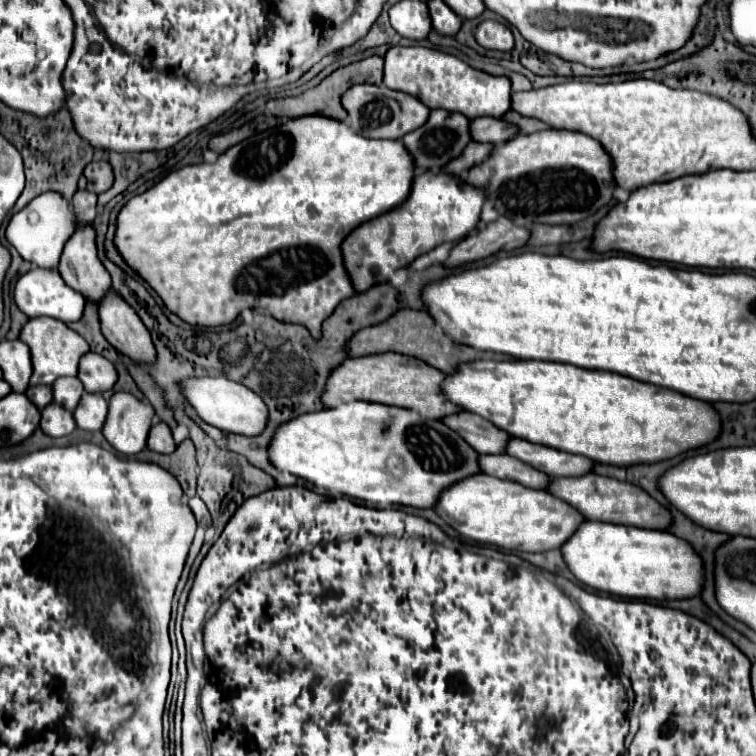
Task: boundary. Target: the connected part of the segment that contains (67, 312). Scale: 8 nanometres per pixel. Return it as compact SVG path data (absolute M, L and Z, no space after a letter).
M31 268L27 274L23 274L17 280L15 286L15 302L19 306L19 310L23 314L27 314L29 318L37 318L37 316L51 316L57 318L65 324L69 322L77 322L83 316L83 308L85 308L85 298L81 294L77 294L75 290L71 290L63 278L59 276L57 270L45 270L45 268Z

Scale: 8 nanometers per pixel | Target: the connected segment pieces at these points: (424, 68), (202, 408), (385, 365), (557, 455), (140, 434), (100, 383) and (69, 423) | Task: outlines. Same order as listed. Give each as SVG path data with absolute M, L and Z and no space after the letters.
M393 46L385 56L383 84L417 96L427 108L443 108L447 112L461 112L469 120L479 116L501 118L511 108L511 82L505 76L491 76L475 70L451 54L421 46Z
M191 378L183 380L183 394L195 406L197 414L211 426L229 432L229 434L243 434L243 436L259 436L267 424L267 408L265 402L243 384L219 378Z
M395 352L387 354L375 354L375 356L365 356L365 358L349 358L341 366L333 370L333 374L327 380L327 388L323 394L323 404L327 408L353 402L353 400L365 400L365 402L379 402L387 406L401 406L401 408L411 408L419 410L429 418L445 418L451 414L461 412L463 408L449 402L443 396L441 384L447 376L425 364L423 360L417 360L413 356L403 356Z
M521 438L509 440L507 454L523 460L525 464L549 476L583 476L585 472L593 472L595 468L595 462L585 456L567 454L567 452L561 452L549 446L539 446Z
M115 392L109 400L109 414L103 426L103 436L121 454L133 456L147 444L151 418L155 410L129 392Z
M87 352L79 360L77 378L83 382L87 392L105 392L105 390L111 390L113 384L117 382L117 370L101 354Z
M51 402L49 406L43 408L41 412L41 430L47 436L67 436L75 430L75 420L73 414L65 408L61 408L59 404Z

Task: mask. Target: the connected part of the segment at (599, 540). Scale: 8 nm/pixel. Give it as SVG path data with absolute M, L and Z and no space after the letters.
M587 520L563 544L561 552L569 570L583 584L623 598L685 600L699 596L705 582L701 556L687 540L671 532Z

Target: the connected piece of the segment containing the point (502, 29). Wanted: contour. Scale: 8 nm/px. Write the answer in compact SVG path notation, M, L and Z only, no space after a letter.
M485 20L475 30L475 40L487 48L487 50L499 50L499 52L511 52L515 46L511 30L495 20Z

